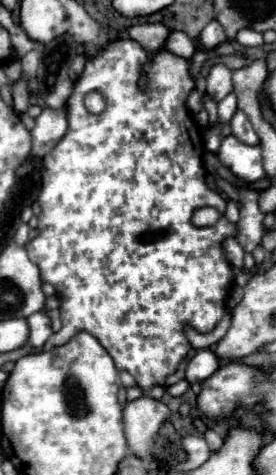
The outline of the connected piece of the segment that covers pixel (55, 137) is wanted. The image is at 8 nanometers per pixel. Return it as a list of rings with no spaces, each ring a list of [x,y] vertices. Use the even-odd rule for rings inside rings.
[[[66,107],[42,111],[42,115],[36,117],[36,127],[32,129],[32,155],[42,157],[48,151],[52,151],[56,141],[60,141],[60,137],[64,137],[66,131],[68,131]],[[42,145],[46,145],[48,149],[42,149]]]

